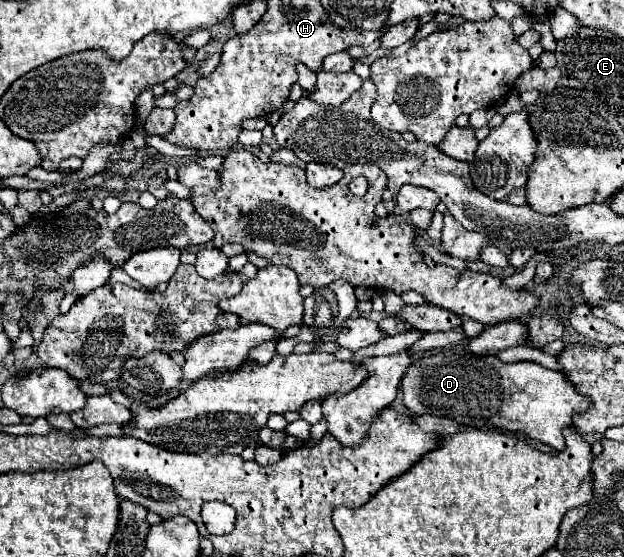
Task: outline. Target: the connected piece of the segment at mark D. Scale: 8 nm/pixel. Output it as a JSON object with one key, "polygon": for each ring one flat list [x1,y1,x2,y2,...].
{"polygon":[[437,348,419,356,417,362,407,368,401,380,401,396,405,408,411,414,433,414,451,418,459,424,475,424,481,428,499,426,511,432,525,432,527,436,541,440,543,444,549,444,557,450,565,448,561,430,565,426,571,426,571,416,591,406,591,400,577,394,573,384,567,382,567,378,557,370,549,370,527,360,505,364,503,360,499,360,499,356,477,356,471,352,455,352,451,348]]}

